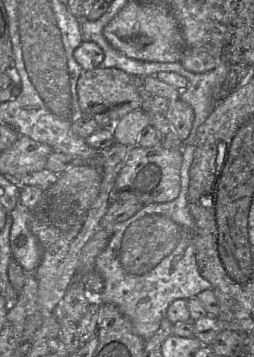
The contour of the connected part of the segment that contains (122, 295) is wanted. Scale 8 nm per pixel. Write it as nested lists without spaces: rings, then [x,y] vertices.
[[[183,145],[181,153],[180,192],[177,198],[167,203],[144,205],[134,216],[119,224],[96,260],[95,270],[104,280],[104,288],[97,300],[117,306],[145,341],[159,329],[172,302],[196,298],[200,292],[211,289],[210,282],[198,269],[196,224],[187,201],[194,146]]]

